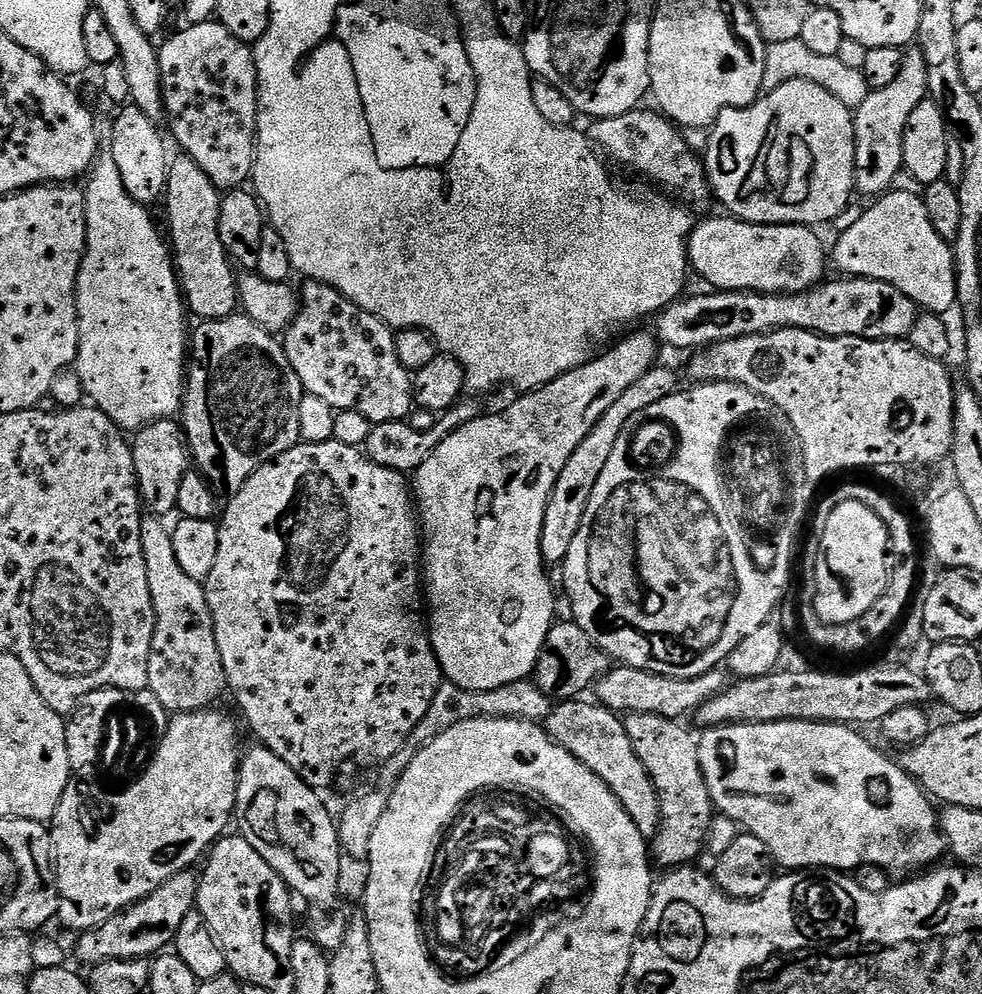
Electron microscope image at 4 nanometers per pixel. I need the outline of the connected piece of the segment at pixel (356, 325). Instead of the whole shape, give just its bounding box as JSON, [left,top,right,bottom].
[282,280,414,426]

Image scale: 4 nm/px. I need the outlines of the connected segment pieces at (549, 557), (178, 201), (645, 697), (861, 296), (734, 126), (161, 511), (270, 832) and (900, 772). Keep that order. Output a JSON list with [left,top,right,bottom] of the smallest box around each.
[[542,366,681,565],[164,154,238,321],[594,666,730,720],[654,278,918,350],[702,80,856,226],[131,418,190,518],[234,747,342,910],[698,720,946,878]]

